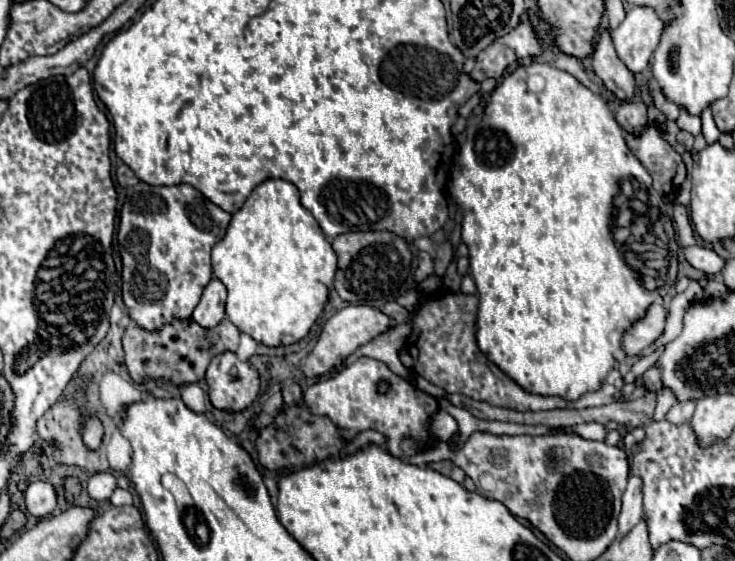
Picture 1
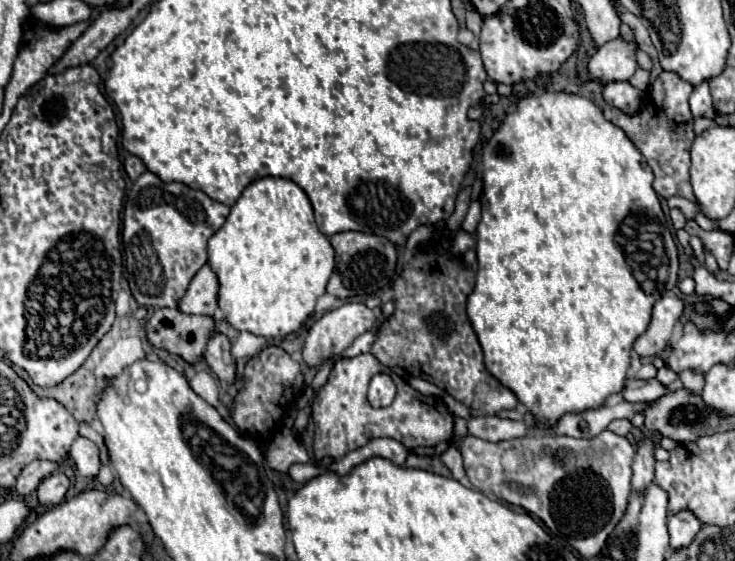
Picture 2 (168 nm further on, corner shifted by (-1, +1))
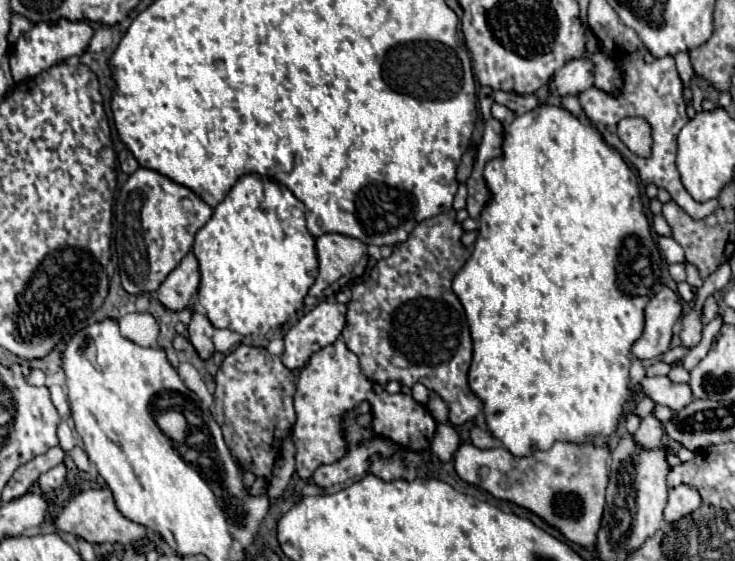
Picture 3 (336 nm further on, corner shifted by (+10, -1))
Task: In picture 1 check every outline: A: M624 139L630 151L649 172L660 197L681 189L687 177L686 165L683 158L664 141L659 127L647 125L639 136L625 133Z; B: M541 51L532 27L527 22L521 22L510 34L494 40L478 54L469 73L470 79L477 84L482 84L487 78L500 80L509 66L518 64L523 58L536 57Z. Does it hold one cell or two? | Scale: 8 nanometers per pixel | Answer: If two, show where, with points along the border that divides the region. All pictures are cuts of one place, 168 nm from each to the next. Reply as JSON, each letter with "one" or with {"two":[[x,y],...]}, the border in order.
{"A":"one","B":"one"}

